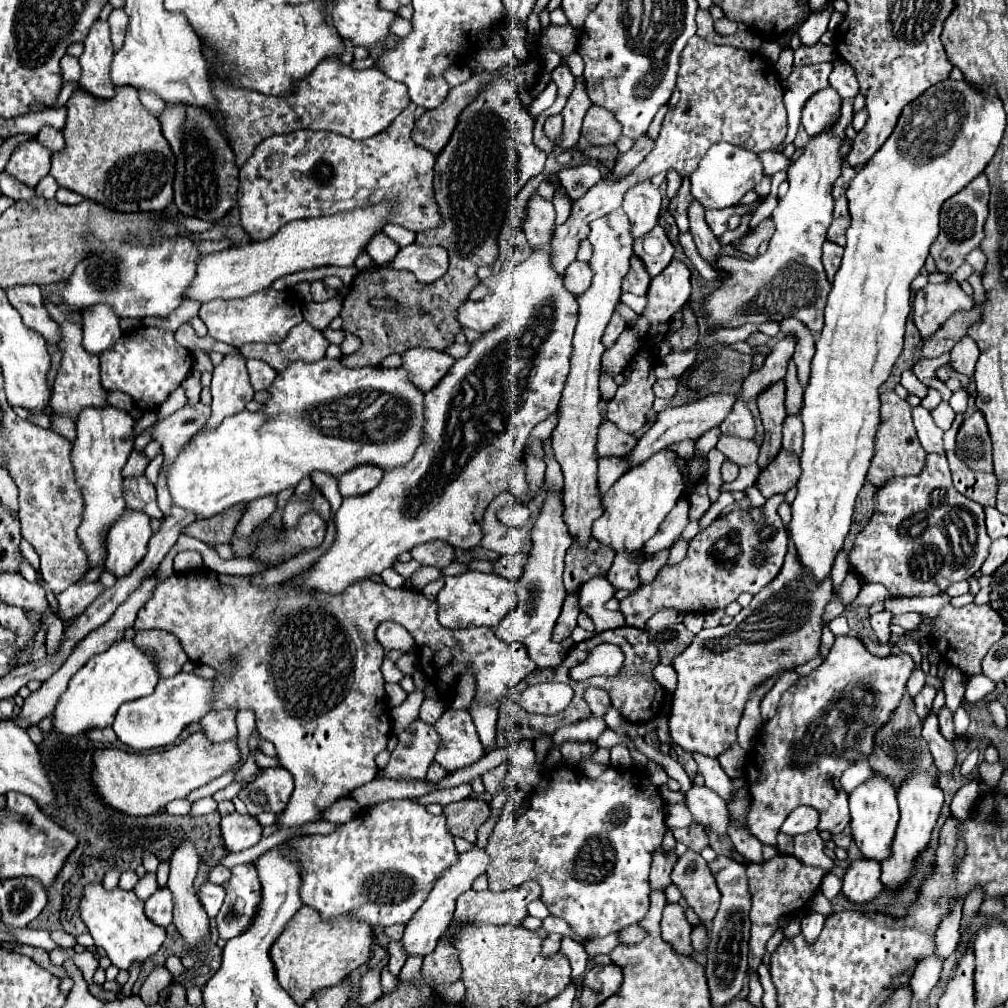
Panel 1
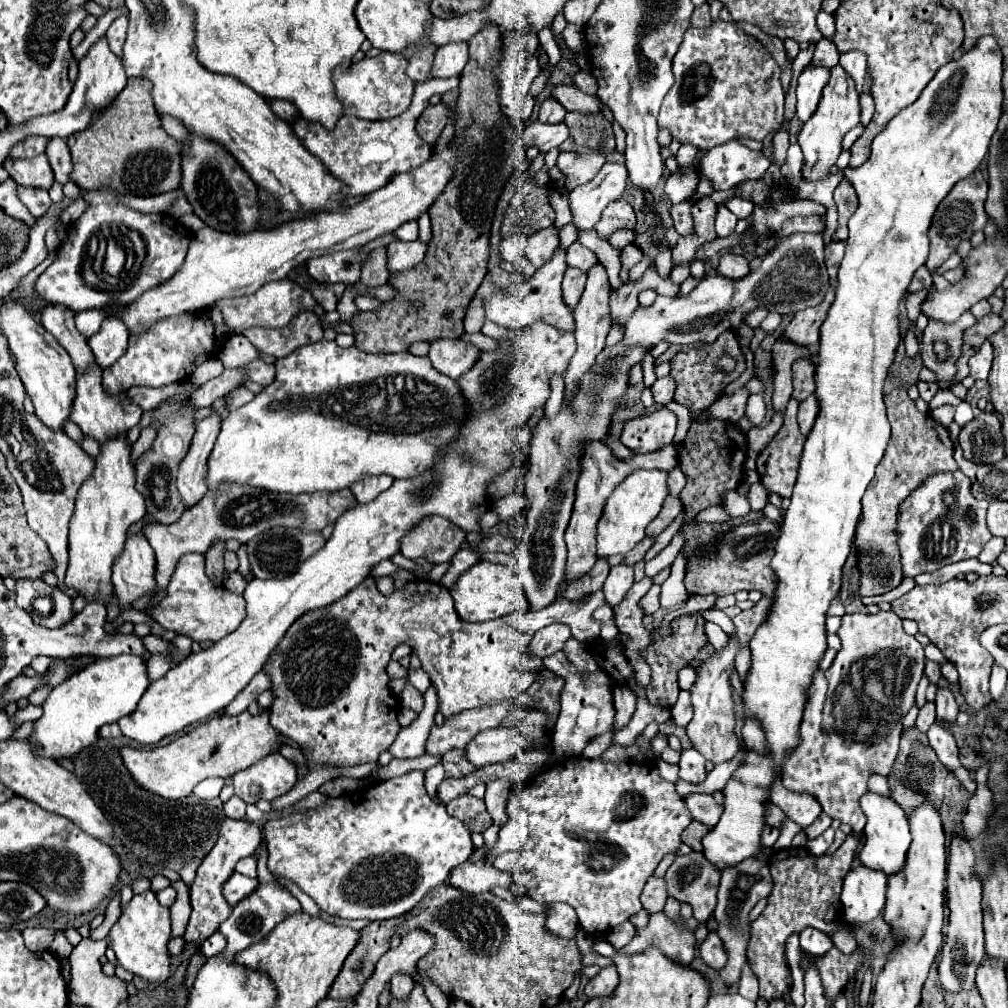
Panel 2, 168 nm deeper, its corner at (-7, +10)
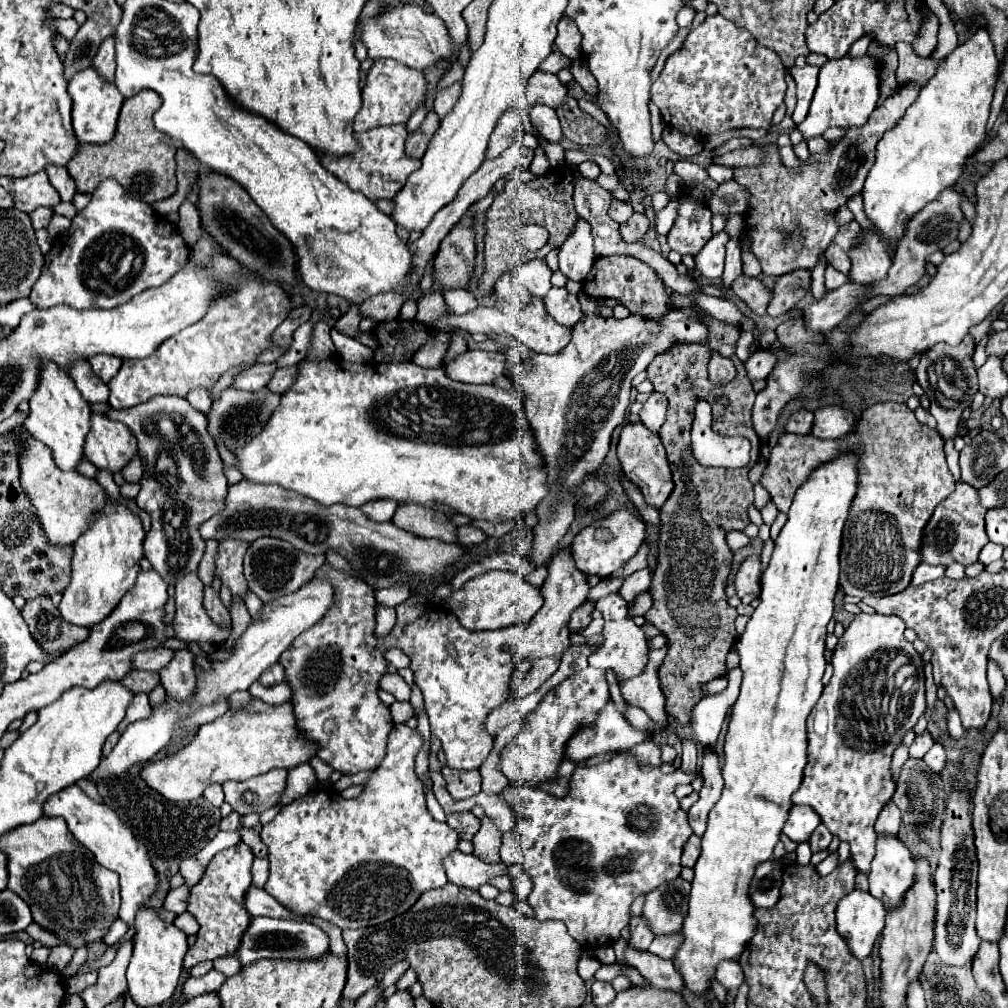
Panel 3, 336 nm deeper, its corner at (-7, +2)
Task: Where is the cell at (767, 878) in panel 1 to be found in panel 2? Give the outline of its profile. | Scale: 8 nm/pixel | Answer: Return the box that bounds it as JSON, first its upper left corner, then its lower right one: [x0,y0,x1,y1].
[748,835,858,1001]

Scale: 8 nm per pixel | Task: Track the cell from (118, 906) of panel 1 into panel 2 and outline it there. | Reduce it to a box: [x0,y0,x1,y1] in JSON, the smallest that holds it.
[108,891,170,983]

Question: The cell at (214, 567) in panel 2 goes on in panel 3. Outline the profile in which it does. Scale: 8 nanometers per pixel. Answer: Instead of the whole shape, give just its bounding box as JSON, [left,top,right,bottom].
[204,585,230,625]

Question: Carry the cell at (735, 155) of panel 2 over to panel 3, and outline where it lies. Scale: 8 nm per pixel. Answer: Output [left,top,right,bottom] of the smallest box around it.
[708,163,734,183]

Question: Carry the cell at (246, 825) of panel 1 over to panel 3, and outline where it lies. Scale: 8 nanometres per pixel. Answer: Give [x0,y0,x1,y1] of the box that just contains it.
[184,843,254,969]

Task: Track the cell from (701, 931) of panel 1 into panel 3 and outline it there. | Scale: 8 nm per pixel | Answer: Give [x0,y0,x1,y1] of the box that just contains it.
[714,959,744,991]

